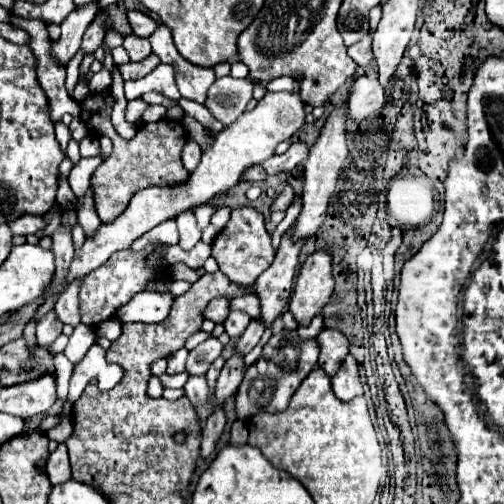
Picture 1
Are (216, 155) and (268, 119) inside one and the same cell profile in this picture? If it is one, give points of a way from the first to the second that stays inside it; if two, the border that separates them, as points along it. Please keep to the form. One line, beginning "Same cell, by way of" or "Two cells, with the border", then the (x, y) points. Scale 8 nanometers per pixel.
Same cell, by way of (240, 147)

